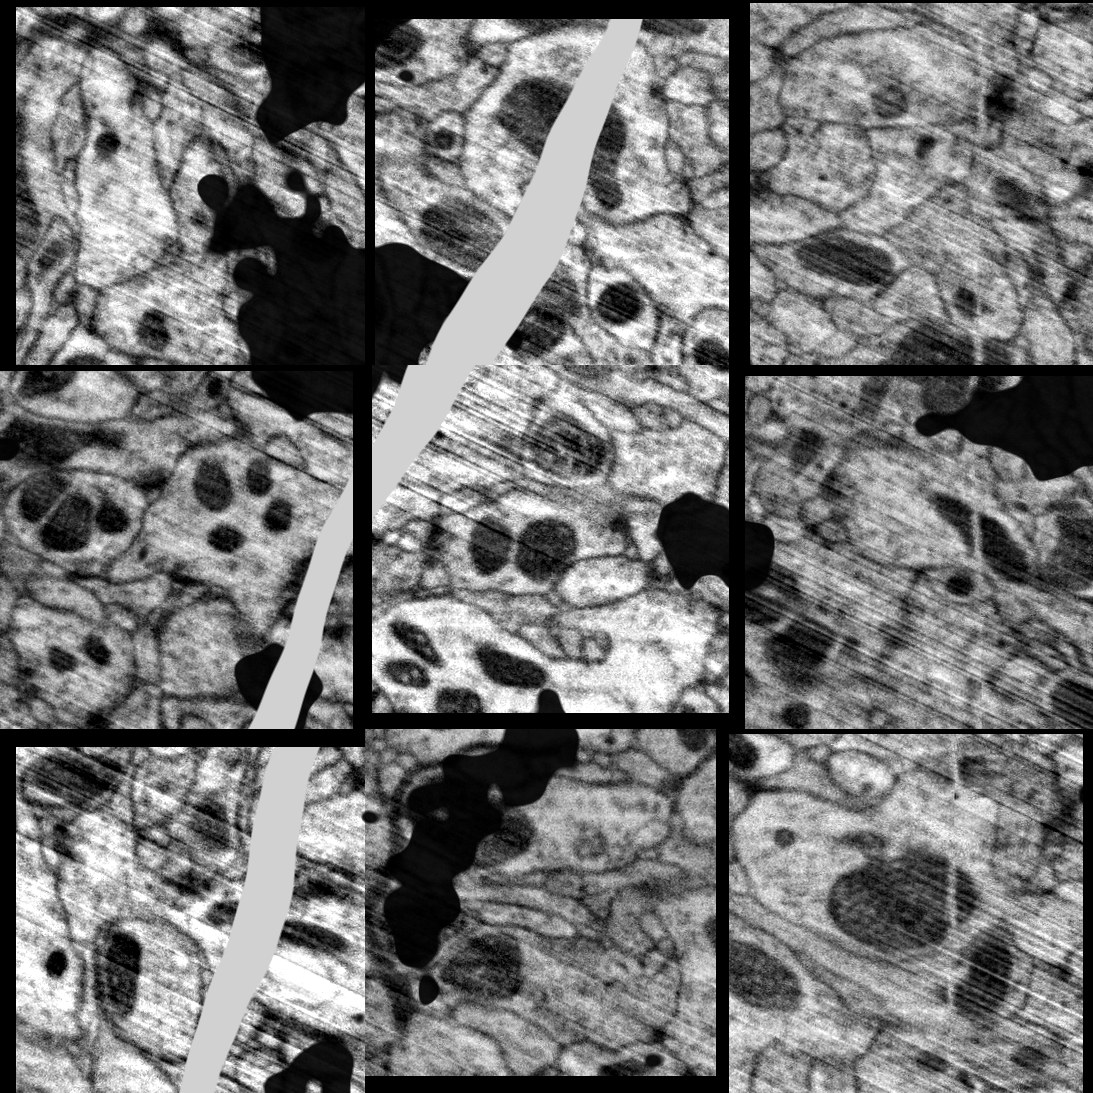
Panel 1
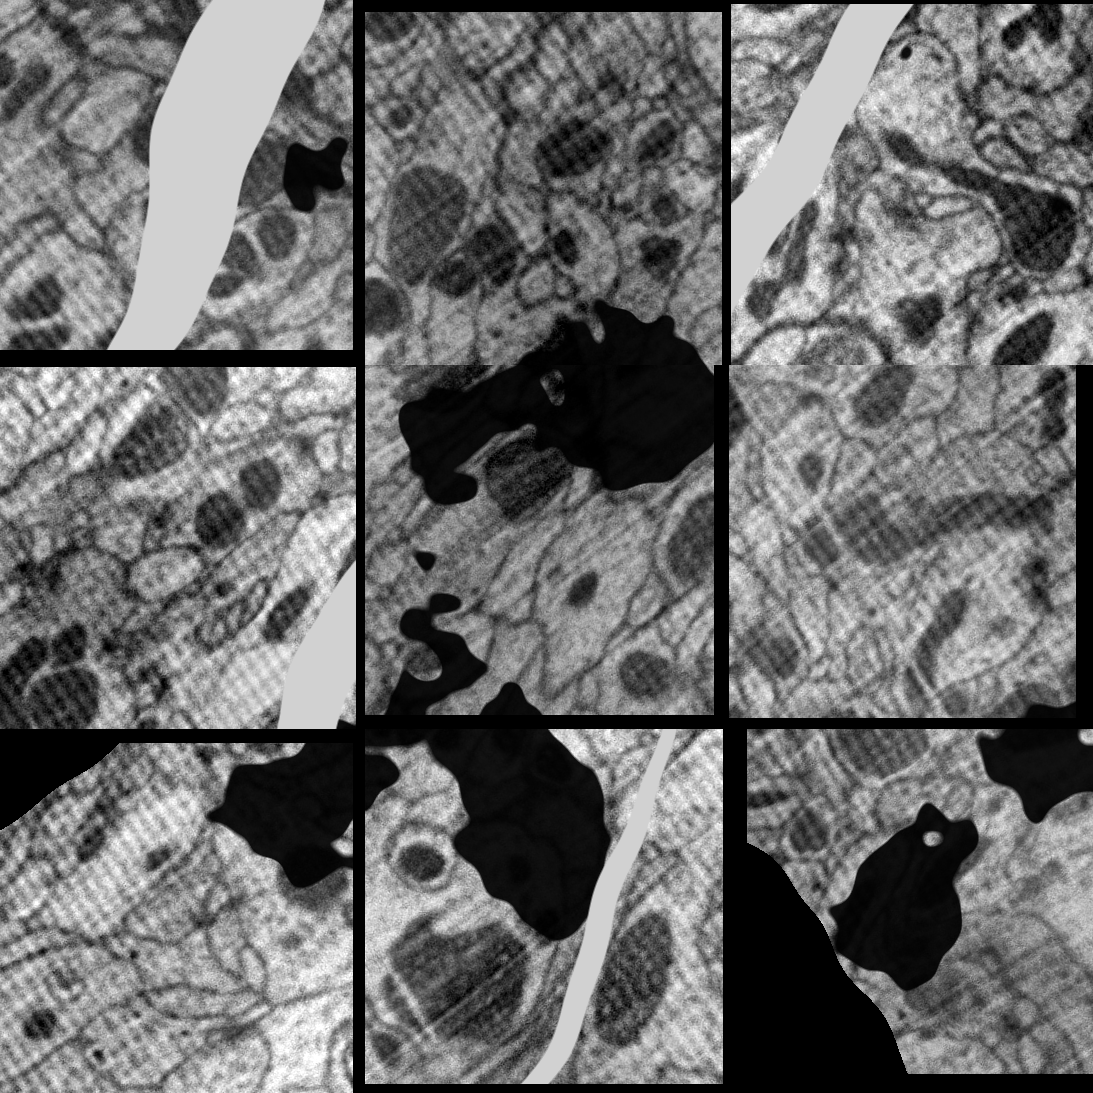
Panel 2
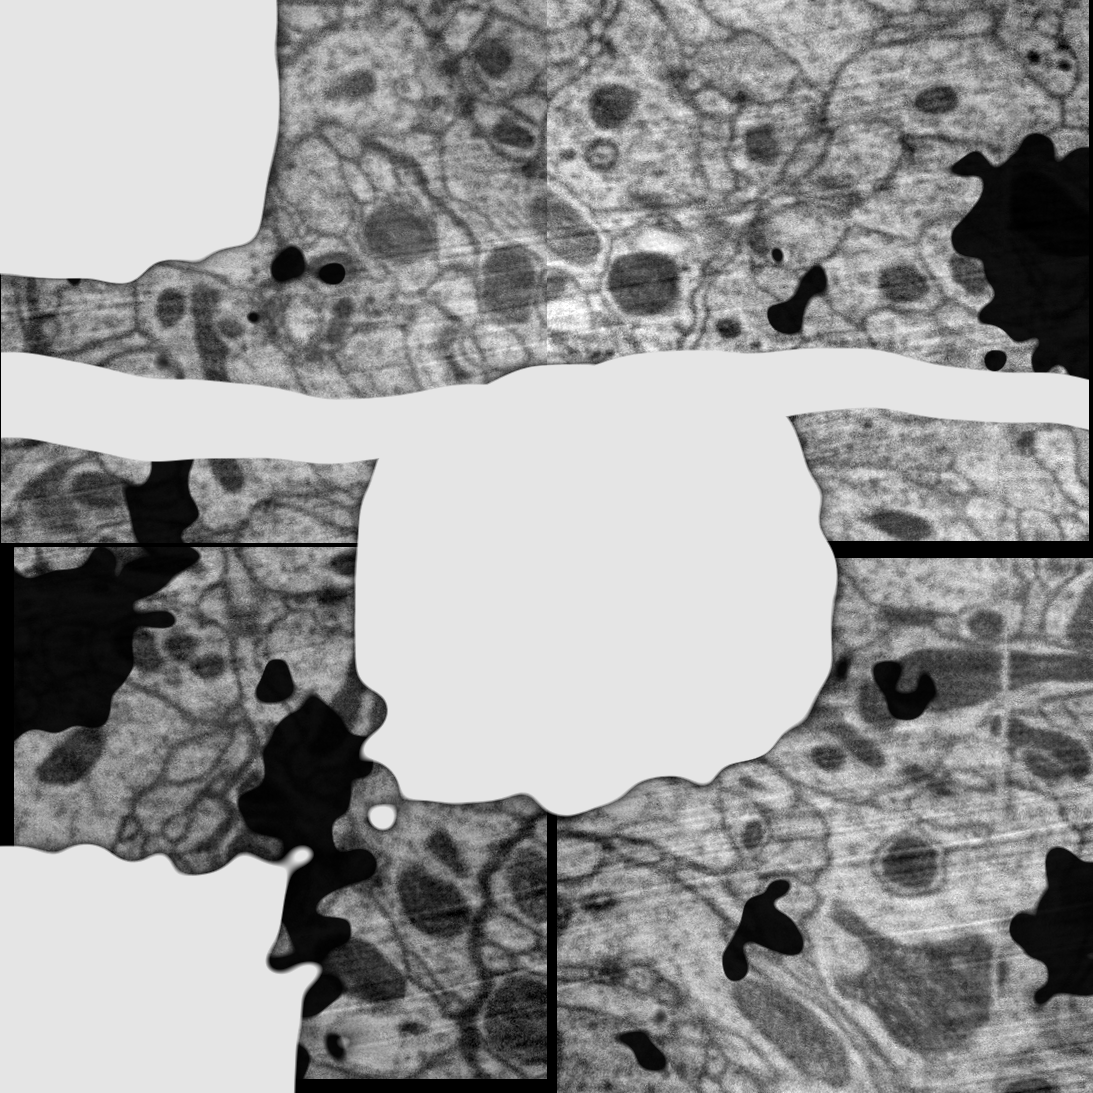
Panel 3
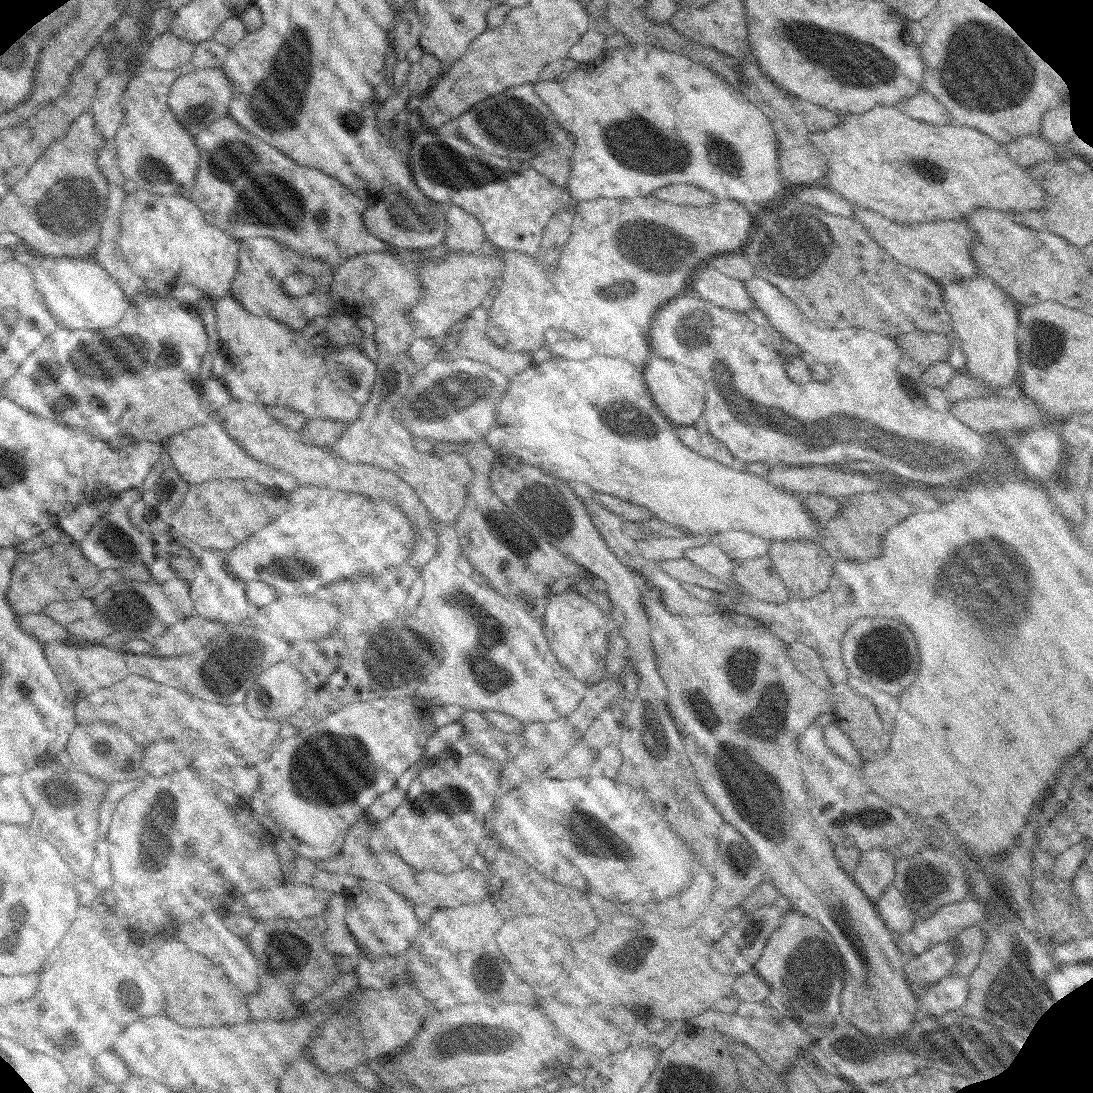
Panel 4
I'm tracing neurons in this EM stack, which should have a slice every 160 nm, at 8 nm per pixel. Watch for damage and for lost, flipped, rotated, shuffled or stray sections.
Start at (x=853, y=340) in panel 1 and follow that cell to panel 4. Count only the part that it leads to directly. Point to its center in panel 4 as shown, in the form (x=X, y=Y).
(x=433, y=889)

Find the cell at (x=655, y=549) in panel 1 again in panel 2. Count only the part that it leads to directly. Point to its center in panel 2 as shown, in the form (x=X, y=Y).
(x=150, y=453)

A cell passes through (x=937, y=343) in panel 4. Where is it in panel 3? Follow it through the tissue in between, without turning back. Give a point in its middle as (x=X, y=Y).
(x=690, y=1058)

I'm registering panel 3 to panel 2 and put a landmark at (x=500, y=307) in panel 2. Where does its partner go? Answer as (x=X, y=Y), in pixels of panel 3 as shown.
(x=536, y=338)

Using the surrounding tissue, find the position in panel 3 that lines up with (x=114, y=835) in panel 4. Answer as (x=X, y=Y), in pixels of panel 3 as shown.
(x=563, y=89)

